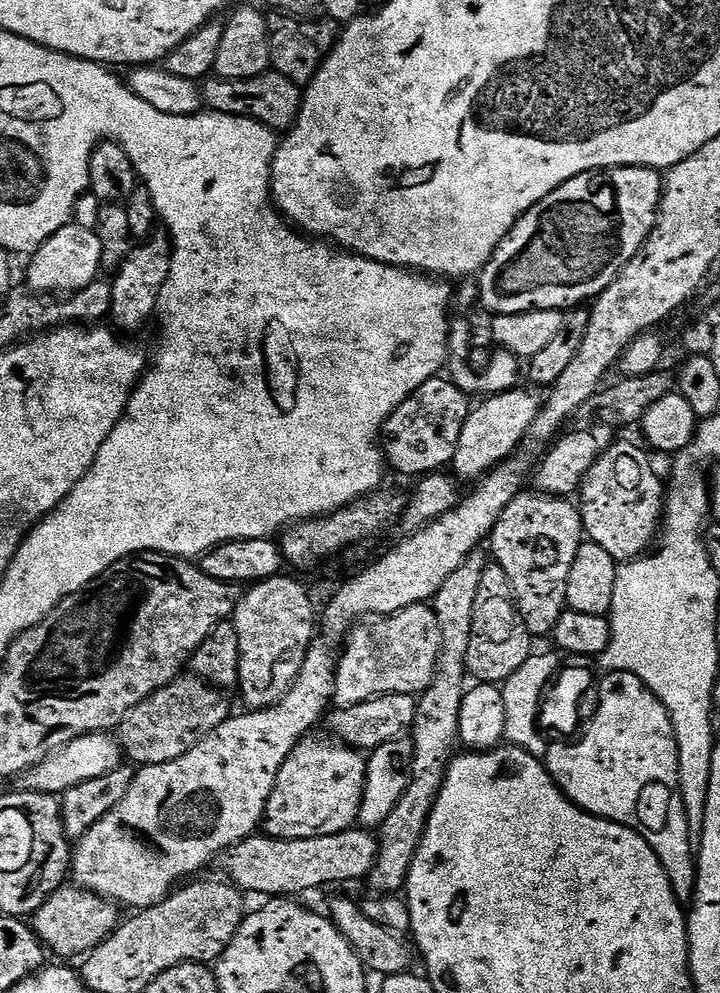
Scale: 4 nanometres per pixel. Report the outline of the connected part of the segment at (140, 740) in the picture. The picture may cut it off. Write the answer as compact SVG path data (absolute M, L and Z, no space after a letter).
M191 674L176 677L162 690L155 691L130 713L116 730L120 750L136 766L165 764L182 758L203 736L225 722L232 709L219 689Z

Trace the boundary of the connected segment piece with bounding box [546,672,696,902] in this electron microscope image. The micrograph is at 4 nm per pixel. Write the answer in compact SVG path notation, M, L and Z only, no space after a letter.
M608 672L605 677L601 684L599 681L600 701L596 704L596 713L593 714L588 729L587 724L583 729L584 737L582 732L575 742L553 743L546 757L547 770L552 781L571 804L576 804L591 816L621 824L637 832L656 851L656 857L662 862L670 878L676 899L681 902L691 901L696 889L694 837L688 833L686 810L678 794L678 742L672 719L663 702L634 674Z

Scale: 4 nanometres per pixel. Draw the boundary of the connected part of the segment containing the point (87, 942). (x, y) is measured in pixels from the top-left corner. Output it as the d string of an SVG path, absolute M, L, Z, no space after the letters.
M62 886L31 917L30 927L37 940L49 953L56 956L83 957L111 936L117 924L121 923L117 905L113 901L97 896L95 892L85 892L79 886Z

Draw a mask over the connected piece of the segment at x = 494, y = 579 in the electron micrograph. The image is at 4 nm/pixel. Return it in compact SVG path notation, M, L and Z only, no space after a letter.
M492 562L485 567L482 580L474 598L474 616L468 651L468 672L476 675L477 681L499 685L518 670L522 662L534 652L534 637L524 628L516 610L512 587L506 578L506 570Z

